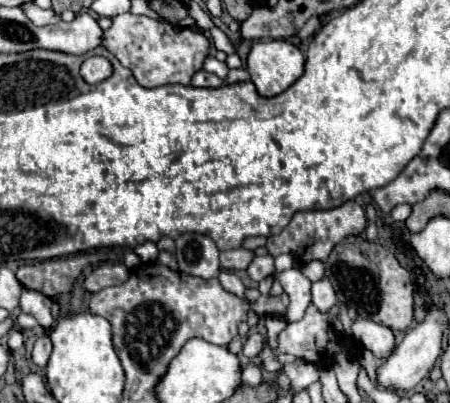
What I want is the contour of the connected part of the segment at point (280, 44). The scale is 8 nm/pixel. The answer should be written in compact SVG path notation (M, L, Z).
M257 41L247 57L247 71L263 97L285 91L303 75L305 57L289 41Z

